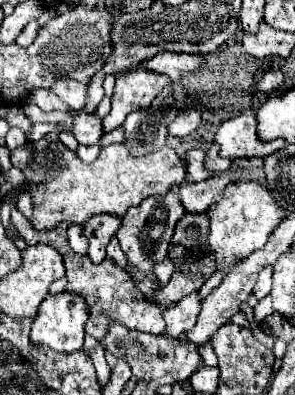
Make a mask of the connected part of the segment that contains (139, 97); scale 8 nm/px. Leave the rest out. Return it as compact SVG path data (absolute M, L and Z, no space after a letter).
M143 67L121 73L111 95L111 111L103 117L103 133L109 133L115 127L123 125L125 117L131 111L147 109L167 83L169 77L147 71Z

